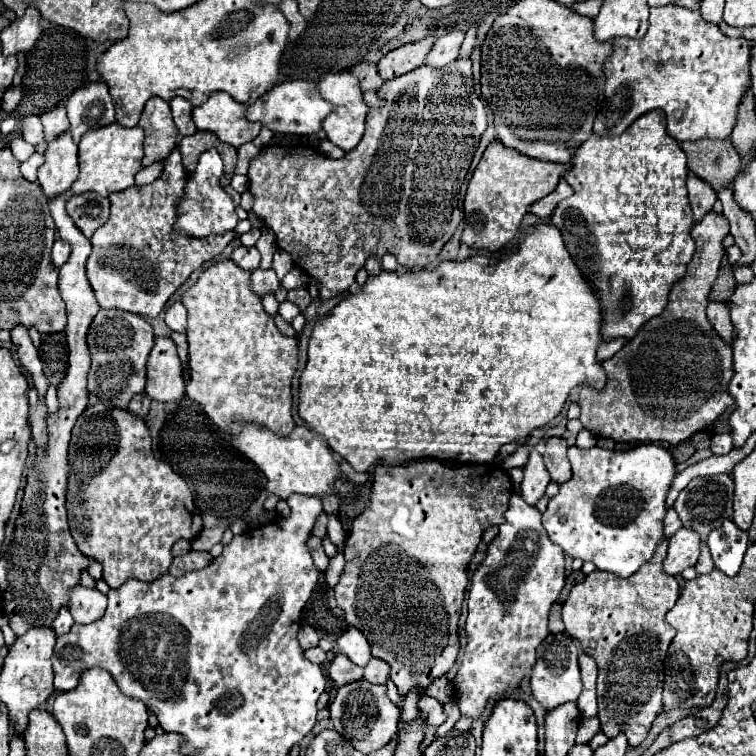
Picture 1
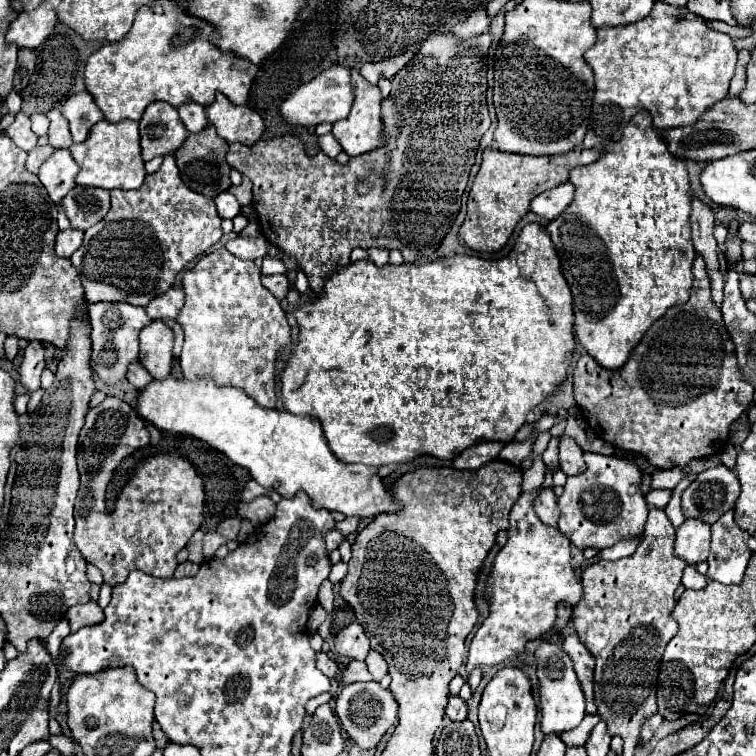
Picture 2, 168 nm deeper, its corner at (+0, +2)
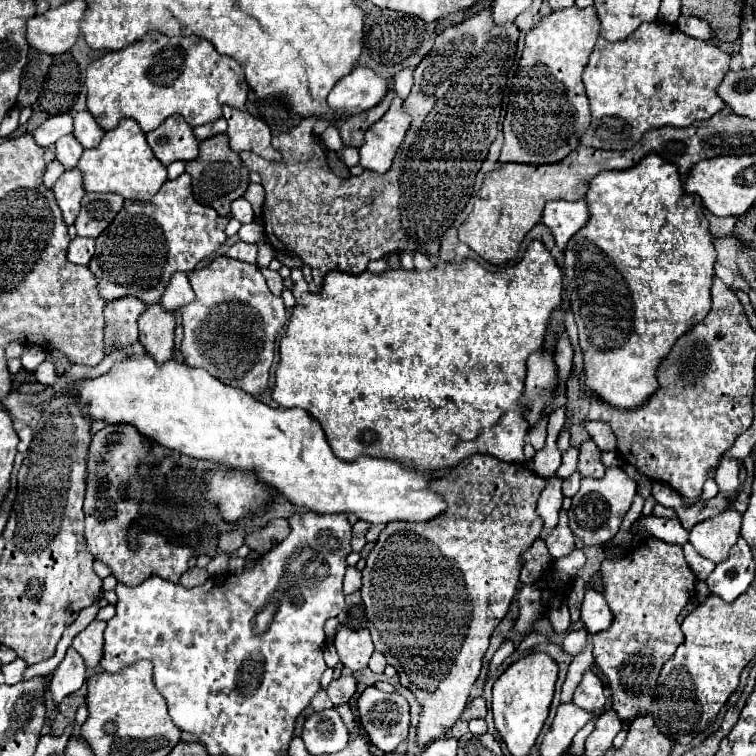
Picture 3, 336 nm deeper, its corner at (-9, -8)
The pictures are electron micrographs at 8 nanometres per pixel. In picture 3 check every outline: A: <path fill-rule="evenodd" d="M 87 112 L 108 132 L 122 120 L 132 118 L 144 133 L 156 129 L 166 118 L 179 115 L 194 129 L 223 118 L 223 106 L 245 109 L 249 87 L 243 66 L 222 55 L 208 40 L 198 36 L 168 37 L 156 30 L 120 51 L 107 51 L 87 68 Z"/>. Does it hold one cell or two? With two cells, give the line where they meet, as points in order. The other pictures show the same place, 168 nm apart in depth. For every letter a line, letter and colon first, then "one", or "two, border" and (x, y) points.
A: one

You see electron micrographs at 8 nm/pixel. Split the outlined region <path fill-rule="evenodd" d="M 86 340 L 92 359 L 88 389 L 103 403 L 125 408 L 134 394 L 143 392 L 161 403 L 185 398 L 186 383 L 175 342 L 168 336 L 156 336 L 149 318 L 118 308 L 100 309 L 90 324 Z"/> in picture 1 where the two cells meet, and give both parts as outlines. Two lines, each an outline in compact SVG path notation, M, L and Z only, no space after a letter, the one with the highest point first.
M118 308L100 309L90 324L86 340L91 355L88 389L103 403L128 407L134 394L143 393L146 384L147 357L155 345L154 329L149 318Z
M156 336L146 363L144 392L152 400L167 403L185 398L186 383L176 345L168 336Z

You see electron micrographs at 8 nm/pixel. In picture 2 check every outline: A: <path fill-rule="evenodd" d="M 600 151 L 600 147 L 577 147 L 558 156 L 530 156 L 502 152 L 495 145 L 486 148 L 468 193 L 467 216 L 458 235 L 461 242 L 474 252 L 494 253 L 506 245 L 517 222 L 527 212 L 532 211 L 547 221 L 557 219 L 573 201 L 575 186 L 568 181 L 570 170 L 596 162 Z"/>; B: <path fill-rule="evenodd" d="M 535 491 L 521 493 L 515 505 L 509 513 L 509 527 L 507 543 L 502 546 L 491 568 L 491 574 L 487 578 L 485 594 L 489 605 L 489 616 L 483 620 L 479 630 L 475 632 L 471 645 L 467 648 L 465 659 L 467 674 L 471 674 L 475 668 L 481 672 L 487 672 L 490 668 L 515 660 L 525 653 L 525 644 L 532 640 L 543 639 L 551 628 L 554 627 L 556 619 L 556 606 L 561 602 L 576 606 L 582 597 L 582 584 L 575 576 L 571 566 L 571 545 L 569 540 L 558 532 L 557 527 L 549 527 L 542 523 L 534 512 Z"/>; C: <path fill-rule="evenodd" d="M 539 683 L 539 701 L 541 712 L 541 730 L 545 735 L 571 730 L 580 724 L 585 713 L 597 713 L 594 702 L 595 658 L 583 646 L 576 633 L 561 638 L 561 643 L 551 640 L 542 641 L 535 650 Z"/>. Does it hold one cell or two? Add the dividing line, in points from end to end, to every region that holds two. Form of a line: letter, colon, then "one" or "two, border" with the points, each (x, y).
A: two, border (568, 181), (559, 183), (539, 193), (529, 203), (530, 210)
B: one
C: two, border (561, 642), (573, 664), (586, 712)

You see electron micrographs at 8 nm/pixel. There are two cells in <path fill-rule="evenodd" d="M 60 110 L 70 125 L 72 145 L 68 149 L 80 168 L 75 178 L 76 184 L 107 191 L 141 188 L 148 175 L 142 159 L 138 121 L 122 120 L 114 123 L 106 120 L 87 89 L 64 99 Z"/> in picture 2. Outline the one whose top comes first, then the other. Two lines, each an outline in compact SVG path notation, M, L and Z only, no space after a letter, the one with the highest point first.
M87 89L64 99L60 110L69 122L72 143L86 140L91 128L105 119L105 114L97 106L95 99L87 92Z
M106 119L101 120L91 128L86 140L72 143L68 149L80 168L75 178L76 184L107 191L135 190L141 188L145 177L148 176L142 159L138 121L122 120L114 123Z

